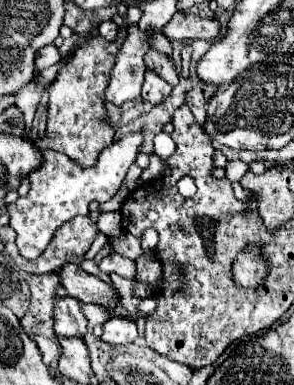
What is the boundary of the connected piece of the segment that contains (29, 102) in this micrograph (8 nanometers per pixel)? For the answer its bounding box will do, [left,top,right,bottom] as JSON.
[16,81,44,138]

